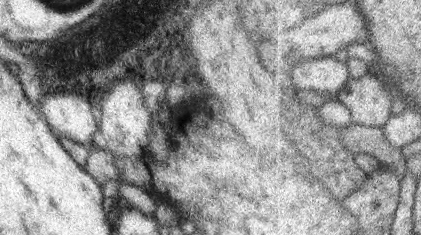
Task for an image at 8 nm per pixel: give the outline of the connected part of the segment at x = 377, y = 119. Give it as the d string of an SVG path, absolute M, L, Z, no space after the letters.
M378 76L352 77L338 98L352 111L354 125L385 127L393 117L392 92Z

